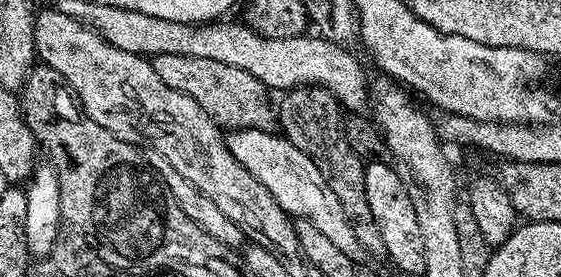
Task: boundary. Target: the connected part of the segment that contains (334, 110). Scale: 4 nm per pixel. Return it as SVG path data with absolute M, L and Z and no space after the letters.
M315 86L291 89L283 96L284 100L278 104L278 126L281 133L322 171L330 190L342 202L343 213L346 214L361 249L366 254L368 252L376 258L385 259L385 243L382 234L377 233L377 222L370 211L369 202L366 201L365 165L344 138L342 109L337 100L324 89Z

